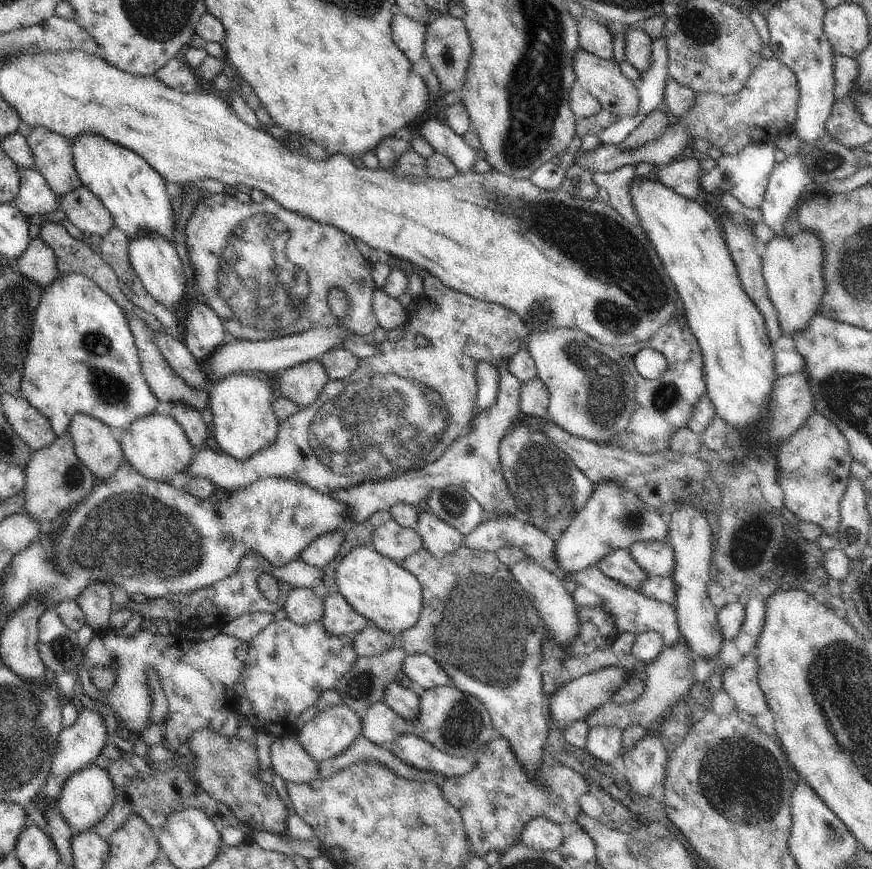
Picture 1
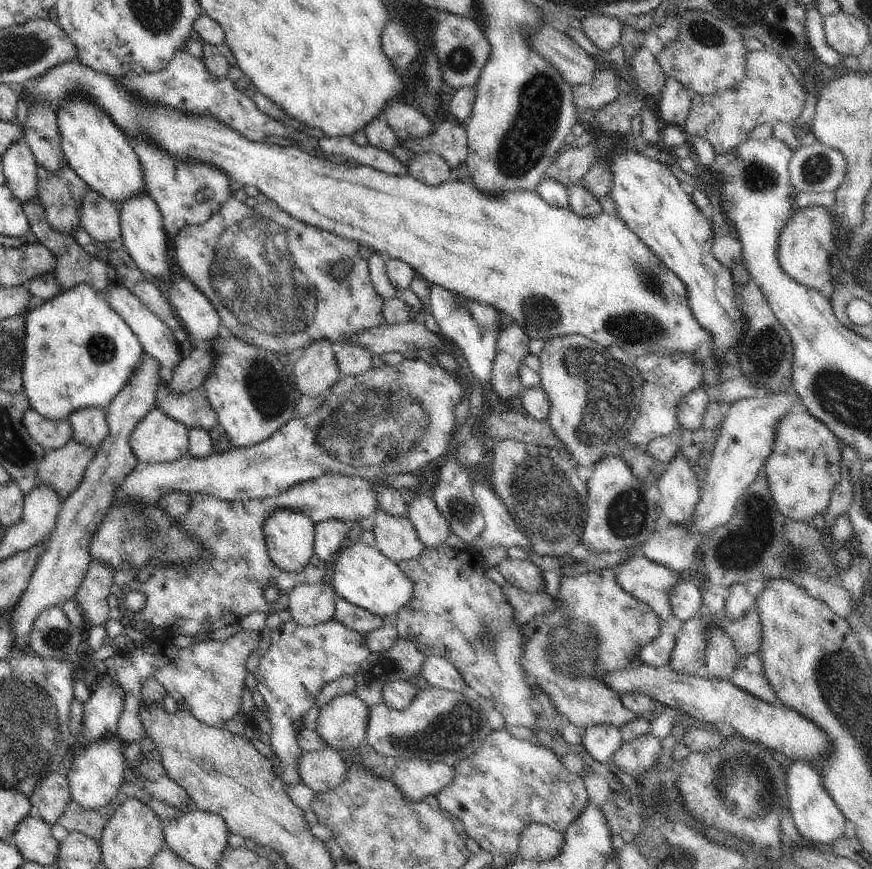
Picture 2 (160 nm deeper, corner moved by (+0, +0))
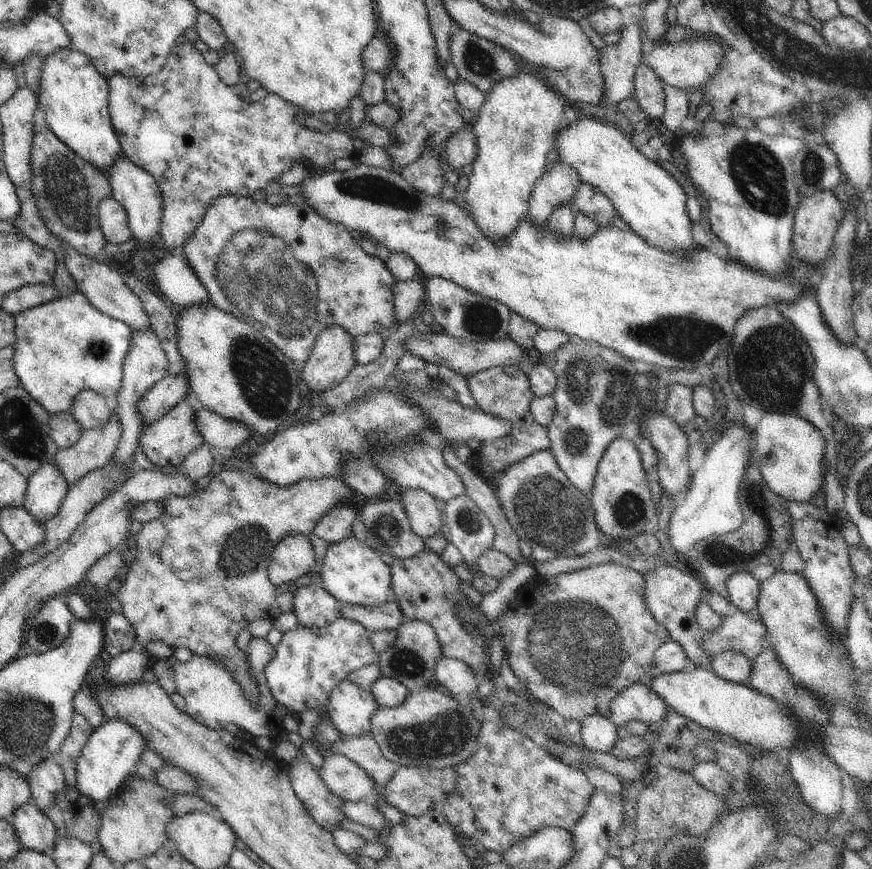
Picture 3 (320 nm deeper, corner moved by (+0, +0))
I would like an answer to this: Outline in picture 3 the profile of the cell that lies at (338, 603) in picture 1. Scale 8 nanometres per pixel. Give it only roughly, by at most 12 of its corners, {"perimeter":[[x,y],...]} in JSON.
{"perimeter":[[395,598],[382,607],[342,604],[341,616],[372,634],[403,623]]}

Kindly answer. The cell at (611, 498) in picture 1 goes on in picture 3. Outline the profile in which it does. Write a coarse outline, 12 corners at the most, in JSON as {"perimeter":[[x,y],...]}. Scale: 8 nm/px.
{"perimeter":[[637,442],[598,462],[598,530],[628,544],[657,514]]}

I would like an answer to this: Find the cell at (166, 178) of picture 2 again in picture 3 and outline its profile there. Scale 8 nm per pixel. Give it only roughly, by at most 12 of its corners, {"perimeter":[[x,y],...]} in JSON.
{"perimeter":[[181,39],[108,79],[123,155],[170,251],[220,196],[358,152],[302,108],[226,85]]}

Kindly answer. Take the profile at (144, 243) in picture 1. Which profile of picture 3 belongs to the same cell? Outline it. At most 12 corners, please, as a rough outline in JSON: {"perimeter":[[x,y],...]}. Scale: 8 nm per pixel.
{"perimeter":[[122,155],[112,164],[112,197],[132,238],[156,246],[164,208],[148,172]]}

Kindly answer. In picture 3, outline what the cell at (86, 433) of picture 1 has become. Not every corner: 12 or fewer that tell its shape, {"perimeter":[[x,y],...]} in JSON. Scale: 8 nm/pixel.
{"perimeter":[[80,392],[69,412],[82,432],[110,422],[112,403]]}

